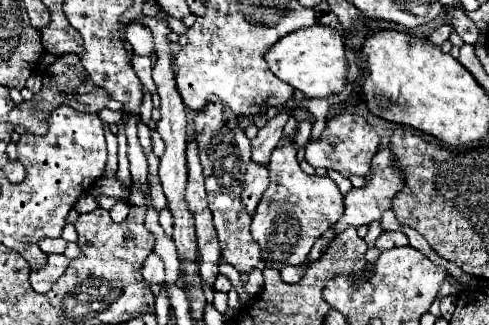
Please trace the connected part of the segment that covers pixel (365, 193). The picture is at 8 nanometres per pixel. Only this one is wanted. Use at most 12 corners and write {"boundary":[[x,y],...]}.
{"boundary":[[380,150],[364,188],[344,196],[344,216],[334,226],[372,224],[392,206],[402,174],[392,152]]}

